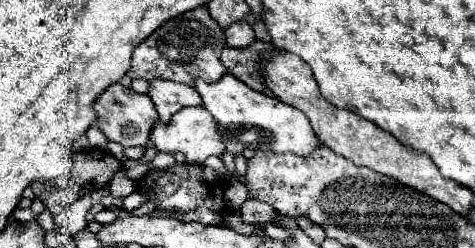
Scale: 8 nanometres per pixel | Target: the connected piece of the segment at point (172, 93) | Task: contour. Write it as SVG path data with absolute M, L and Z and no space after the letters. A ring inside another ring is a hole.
M152 80L148 96L160 114L160 122L168 122L174 112L186 106L202 106L202 98L196 88L170 80Z

